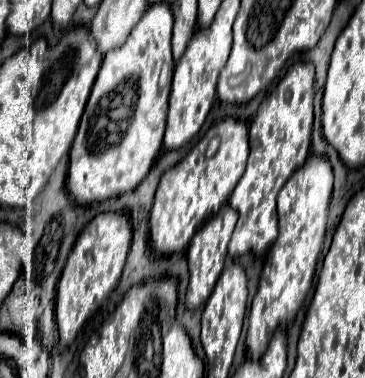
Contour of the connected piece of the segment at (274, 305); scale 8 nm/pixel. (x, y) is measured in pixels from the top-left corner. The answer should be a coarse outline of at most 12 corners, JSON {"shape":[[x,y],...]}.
{"shape":[[314,154],[280,190],[246,344],[262,358],[312,286],[332,166]]}

